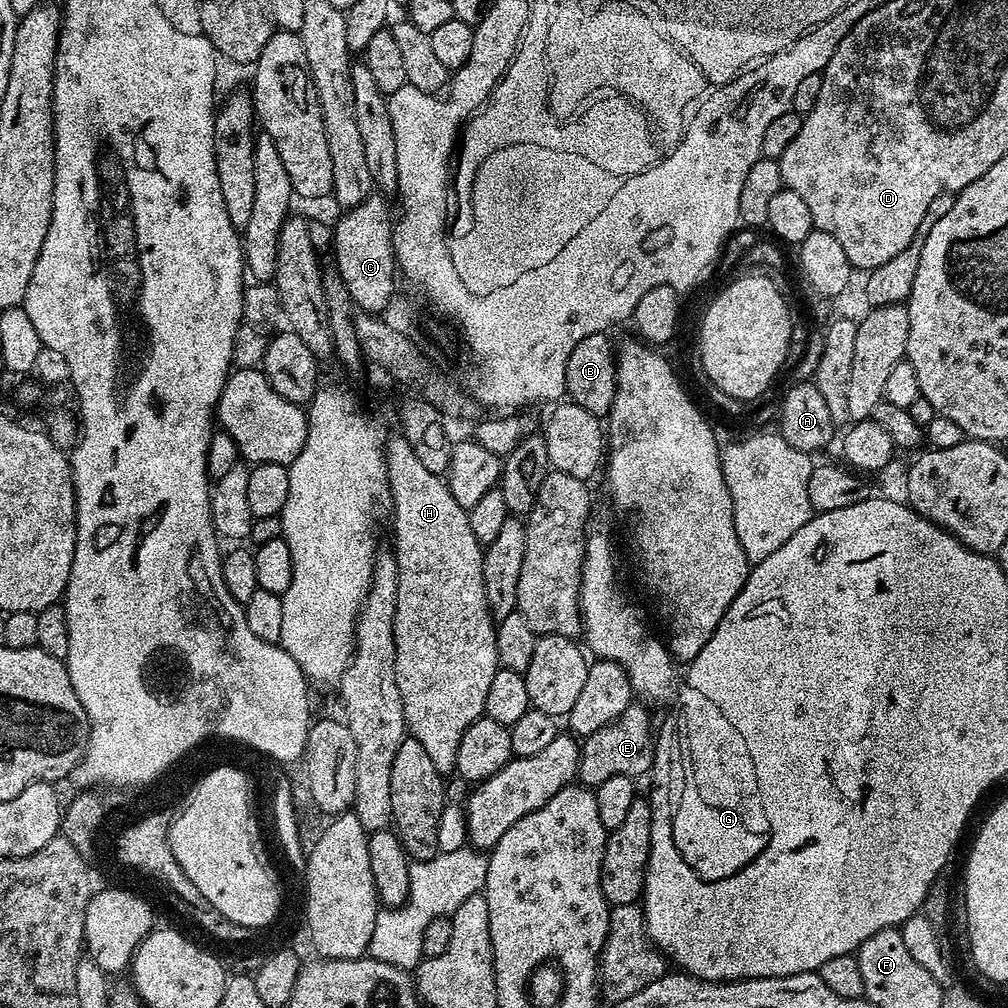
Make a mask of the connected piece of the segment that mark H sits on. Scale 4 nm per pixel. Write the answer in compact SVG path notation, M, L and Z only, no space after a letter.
M403 434L389 435L384 445L384 461L386 462L386 472L388 474L388 486L390 489L390 501L392 500L392 528L396 531L396 548L394 555L396 565L400 573L398 574L398 606L394 610L394 634L396 635L396 681L398 682L398 694L402 694L404 699L404 722L407 731L430 754L430 759L434 761L434 766L441 774L448 774L456 767L458 758L458 742L462 740L462 734L475 720L484 715L486 706L486 694L490 691L490 682L494 678L496 669L500 667L498 658L498 646L496 645L496 625L497 621L492 618L492 611L486 602L486 586L482 578L482 562L484 561L484 548L474 538L474 530L470 528L470 518L468 509L460 504L450 494L447 483L441 477L430 474L426 466L422 466L422 461L410 450L410 442L406 442Z

